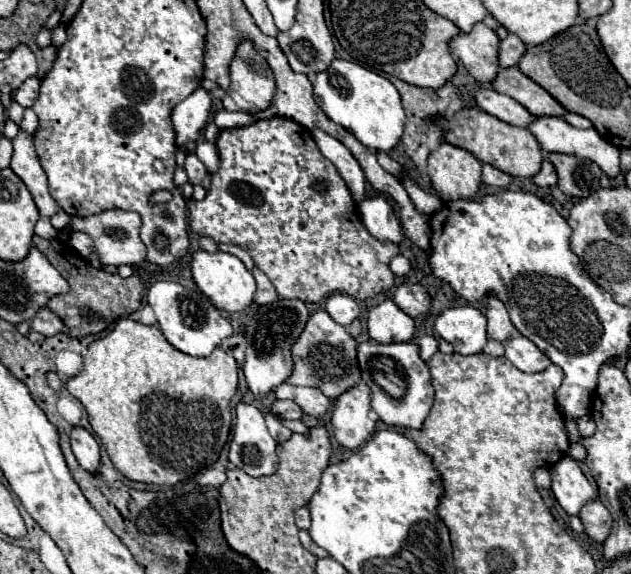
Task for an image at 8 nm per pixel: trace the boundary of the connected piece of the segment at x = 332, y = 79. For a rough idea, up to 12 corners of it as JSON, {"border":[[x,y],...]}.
{"border":[[335,59],[315,101],[365,147],[389,151],[405,113],[389,79]]}

